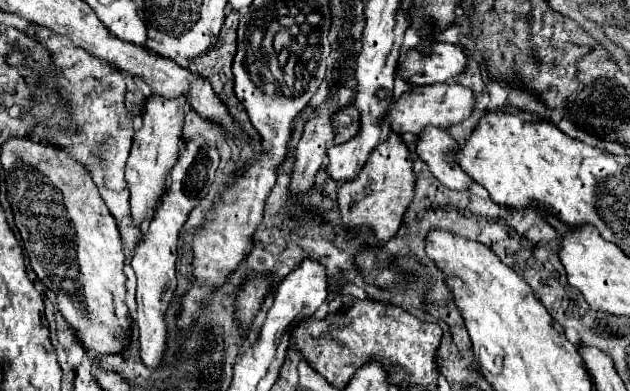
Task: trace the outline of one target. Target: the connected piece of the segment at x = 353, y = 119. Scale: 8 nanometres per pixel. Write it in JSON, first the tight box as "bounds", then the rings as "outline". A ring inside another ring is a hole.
{"bounds":[332,104,360,144],"outline":[[[352,104],[338,110],[332,120],[334,120],[334,128],[336,128],[334,144],[344,144],[344,142],[352,140],[354,136],[358,136],[358,132],[360,132],[360,114]]]}

